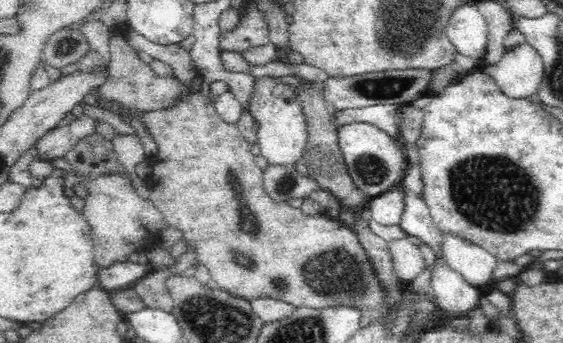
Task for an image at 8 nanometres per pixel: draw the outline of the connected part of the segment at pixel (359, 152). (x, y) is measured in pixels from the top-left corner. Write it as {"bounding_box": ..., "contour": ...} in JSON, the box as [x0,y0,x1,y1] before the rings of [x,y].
{"bounding_box":[339,121,410,196],"contour":[[[365,121],[352,122],[339,128],[339,144],[352,179],[366,195],[379,196],[401,186],[410,165],[400,133],[386,133],[380,126]]]}

